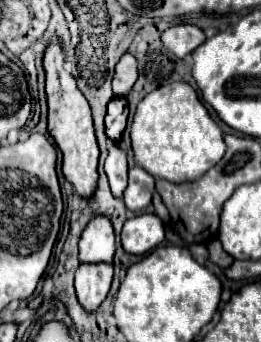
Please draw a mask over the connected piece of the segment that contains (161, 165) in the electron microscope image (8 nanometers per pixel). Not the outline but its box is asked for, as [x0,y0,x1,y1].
[130,82,226,182]

